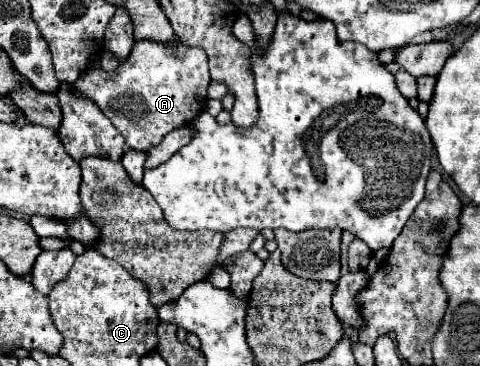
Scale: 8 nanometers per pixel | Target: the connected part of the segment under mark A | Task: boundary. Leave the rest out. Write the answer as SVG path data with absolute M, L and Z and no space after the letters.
M138 40L126 58L114 72L94 70L76 80L76 94L92 98L98 108L110 118L116 130L126 138L126 144L134 150L154 148L174 128L186 126L208 102L208 58L200 48L182 46L172 52L168 44L156 44L156 40Z

